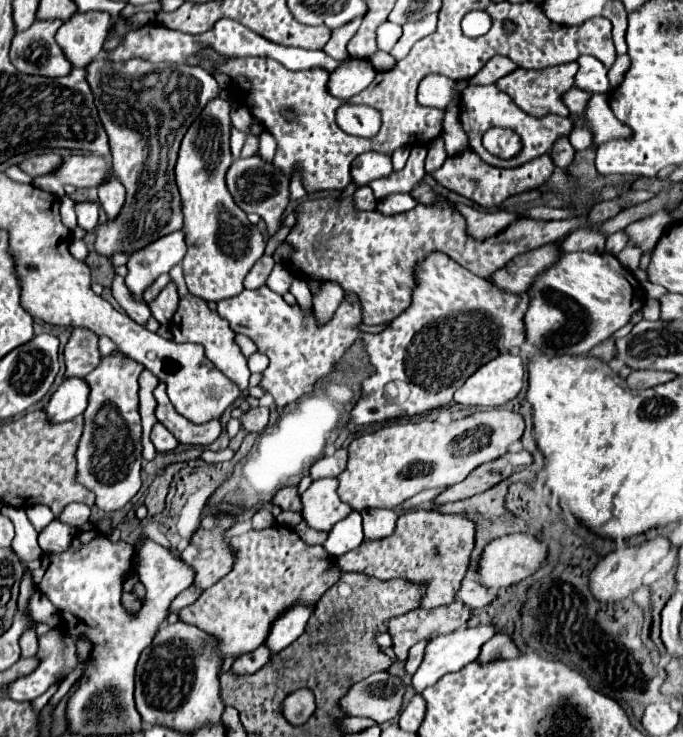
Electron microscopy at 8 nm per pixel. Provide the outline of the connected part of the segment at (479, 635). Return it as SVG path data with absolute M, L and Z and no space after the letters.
M478 624L478 626L462 626L454 632L442 634L438 638L432 638L426 646L426 656L424 662L420 664L418 672L412 676L412 688L416 688L416 692L426 690L428 686L432 686L440 676L448 674L448 672L458 672L462 670L466 664L474 662L480 654L480 648L484 646L484 642L488 642L494 634L498 634L500 628L492 626L492 624Z

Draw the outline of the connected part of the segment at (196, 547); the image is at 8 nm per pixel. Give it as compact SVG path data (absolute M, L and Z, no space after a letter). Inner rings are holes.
M208 514L200 520L200 526L196 528L196 532L190 538L188 548L182 552L182 560L194 568L196 578L194 578L194 586L206 590L212 584L216 584L220 578L224 578L232 566L234 566L234 550L232 546L226 542L226 532L234 526L234 516L232 514Z

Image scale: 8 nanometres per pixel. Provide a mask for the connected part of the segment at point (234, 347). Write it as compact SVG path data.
M186 294L180 298L178 310L174 312L172 320L170 320L170 332L174 336L174 342L192 342L192 344L200 344L206 350L208 360L222 370L232 382L236 382L240 386L240 390L248 388L248 380L250 380L250 370L246 364L246 358L242 356L238 344L234 342L234 330L230 328L230 324L218 316L218 312L212 312L206 304L206 300Z

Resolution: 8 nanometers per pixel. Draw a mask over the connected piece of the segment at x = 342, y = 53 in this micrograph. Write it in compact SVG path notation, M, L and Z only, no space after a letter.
M362 16L354 18L352 22L348 22L348 24L340 26L340 28L334 28L332 38L330 38L328 44L324 46L324 52L335 60L345 60L348 58L349 54L346 52L346 44L348 44L348 38L356 34L360 22L362 22Z

